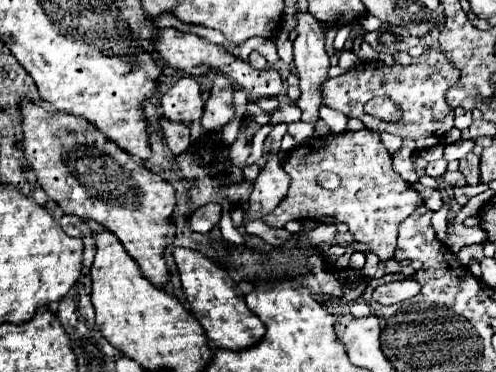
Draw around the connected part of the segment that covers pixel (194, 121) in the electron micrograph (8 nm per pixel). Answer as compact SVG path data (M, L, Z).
M193 77L177 79L167 95L161 99L165 117L175 123L191 123L191 143L197 143L207 135L201 125L205 101L201 99L199 83Z

